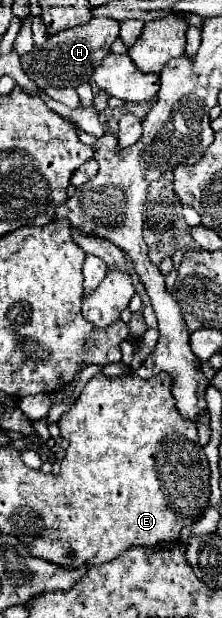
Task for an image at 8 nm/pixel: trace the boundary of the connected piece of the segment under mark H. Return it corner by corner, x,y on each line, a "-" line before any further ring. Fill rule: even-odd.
92,18
84,26
76,26
64,30
52,38
48,38
42,46
34,46
30,52
20,56
22,68
26,76
40,88
76,88
88,82
88,74
102,62
102,58
110,52
112,42
118,38
120,24
112,18

